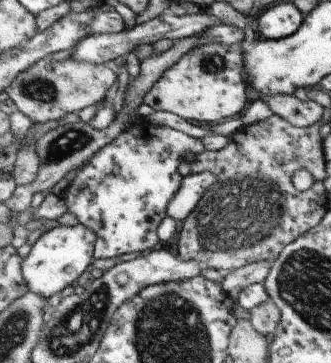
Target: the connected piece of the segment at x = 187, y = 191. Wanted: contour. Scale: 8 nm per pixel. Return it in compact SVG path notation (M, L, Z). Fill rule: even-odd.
M213 171L193 174L187 172L182 181L182 187L177 190L175 197L169 202L168 215L175 221L185 221L198 206L205 192L218 180Z

